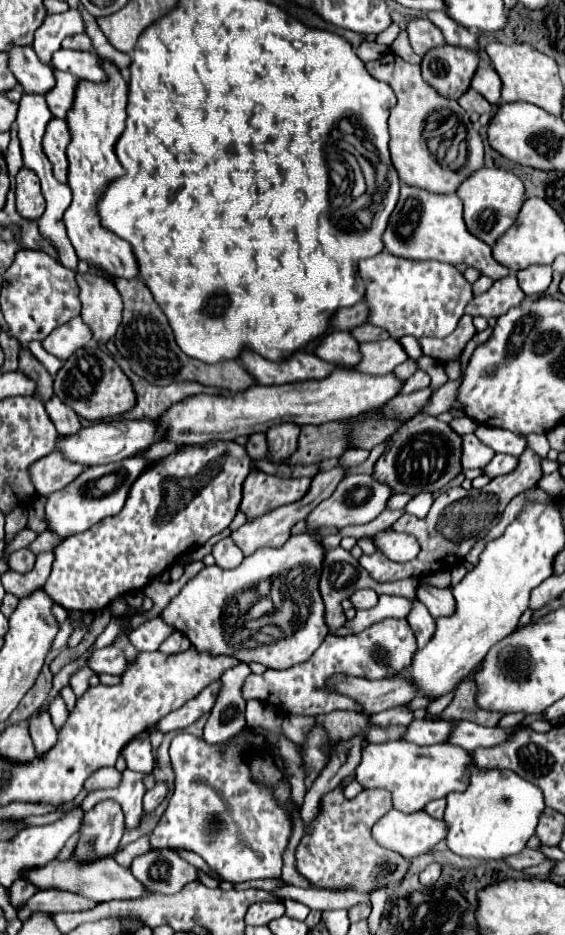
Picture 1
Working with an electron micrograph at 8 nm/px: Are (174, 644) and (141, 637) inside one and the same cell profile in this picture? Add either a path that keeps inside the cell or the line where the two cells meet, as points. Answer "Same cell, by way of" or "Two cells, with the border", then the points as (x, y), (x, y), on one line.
Two cells, with the border (158, 652), (161, 643), (163, 643), (163, 641), (165, 641), (167, 637), (170, 637), (176, 630)

